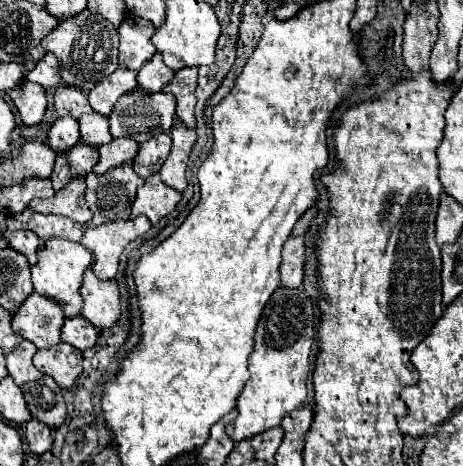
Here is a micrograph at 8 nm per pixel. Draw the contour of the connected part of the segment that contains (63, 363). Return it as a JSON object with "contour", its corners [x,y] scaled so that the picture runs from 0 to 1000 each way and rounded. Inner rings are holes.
{"contour":[[[123,738],[102,751],[84,751],[71,768],[71,781],[102,807],[110,807],[132,833],[158,833],[162,815],[179,798],[179,785],[162,773],[175,773],[175,751],[162,751],[149,738]]]}

